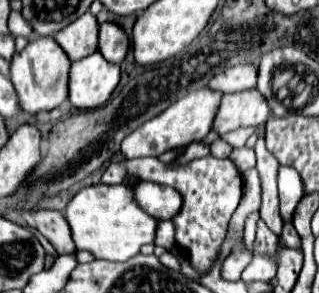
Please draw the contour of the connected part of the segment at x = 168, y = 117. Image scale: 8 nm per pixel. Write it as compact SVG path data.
M200 88L200 90L194 90L192 94L186 94L184 98L178 98L172 106L168 106L168 110L164 110L162 114L158 114L156 118L148 120L138 130L128 134L128 138L124 138L124 142L122 142L122 154L128 160L160 156L162 152L166 152L170 148L186 146L192 140L202 140L212 130L212 122L216 120L216 110L220 108L222 96L224 94L214 92L210 88Z

